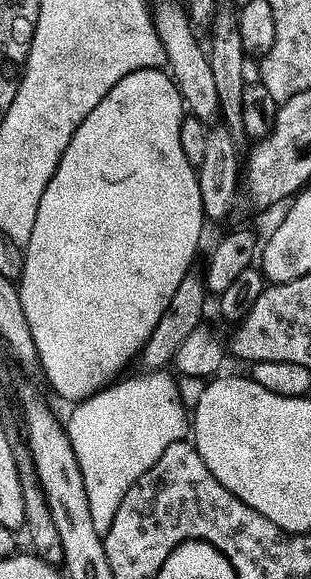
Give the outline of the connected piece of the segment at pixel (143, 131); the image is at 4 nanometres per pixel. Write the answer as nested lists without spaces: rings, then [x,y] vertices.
[[[143,69],[126,75],[126,79],[122,79],[122,83],[118,83],[118,87],[114,87],[114,91],[110,91],[110,95],[106,95],[106,99],[102,99],[99,107],[78,127],[70,147],[62,155],[54,179],[50,179],[46,187],[46,195],[42,195],[34,231],[26,239],[24,275],[18,282],[18,288],[26,320],[37,343],[43,376],[48,376],[55,396],[79,403],[109,388],[114,379],[121,376],[119,373],[123,371],[124,365],[130,364],[135,357],[137,360],[143,354],[162,315],[170,307],[174,295],[178,295],[178,287],[182,287],[184,280],[193,272],[192,264],[195,263],[196,257],[192,254],[191,247],[184,245],[179,249],[178,246],[172,245],[175,241],[202,240],[204,225],[206,226],[202,191],[199,190],[197,177],[198,169],[190,163],[190,159],[186,159],[186,151],[182,151],[182,123],[185,116],[186,106],[180,89],[164,69]]]

